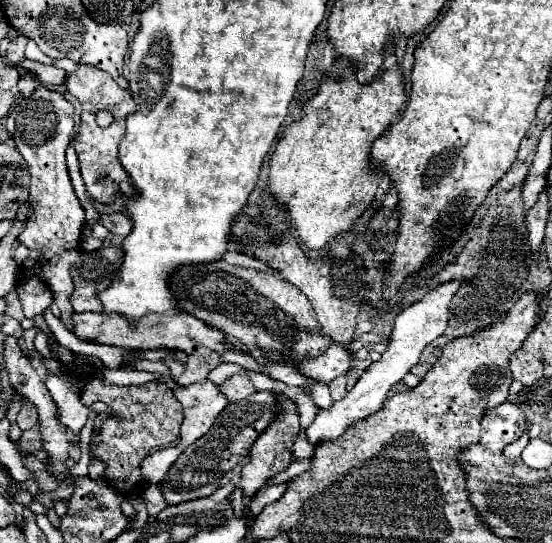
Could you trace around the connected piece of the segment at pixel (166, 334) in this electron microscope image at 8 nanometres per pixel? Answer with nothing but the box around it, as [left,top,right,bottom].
[73,312,233,386]

